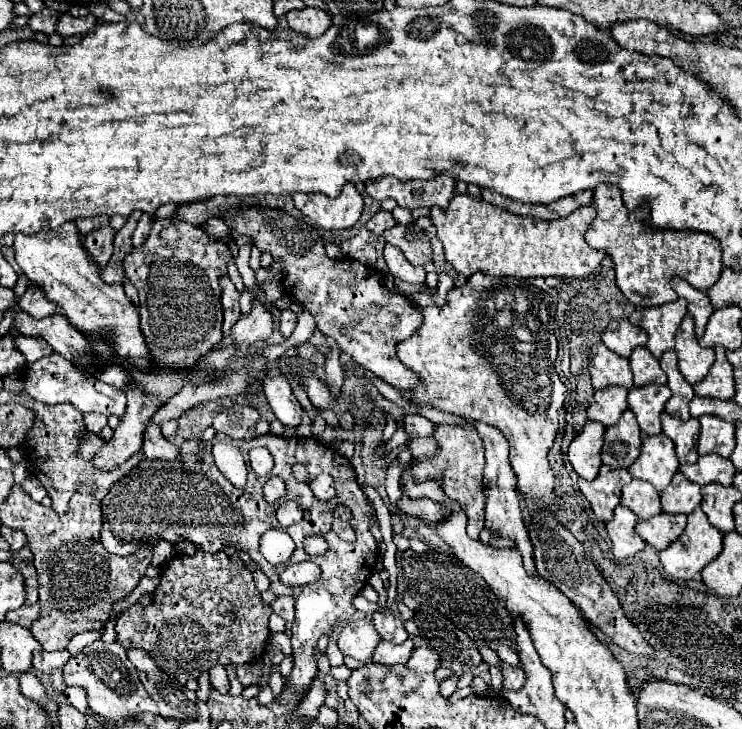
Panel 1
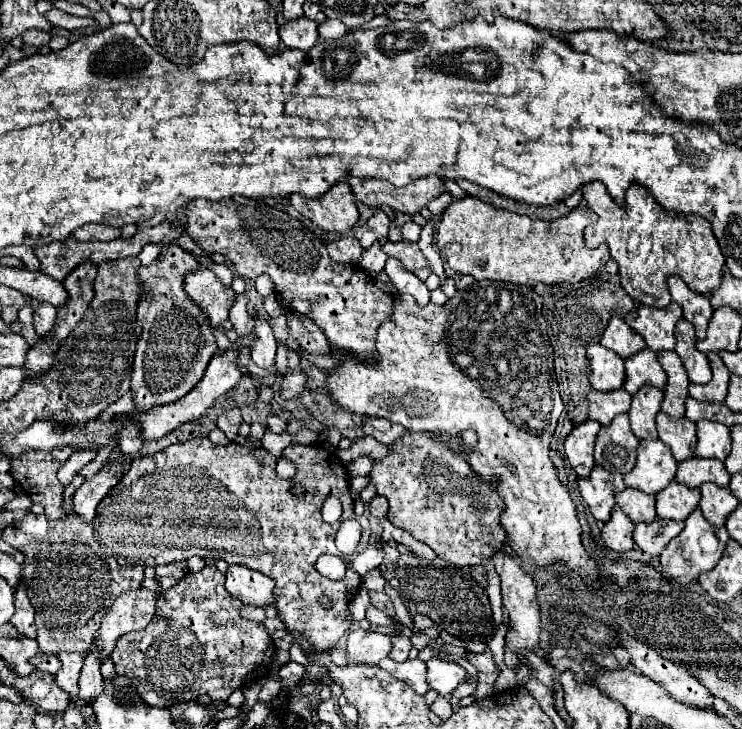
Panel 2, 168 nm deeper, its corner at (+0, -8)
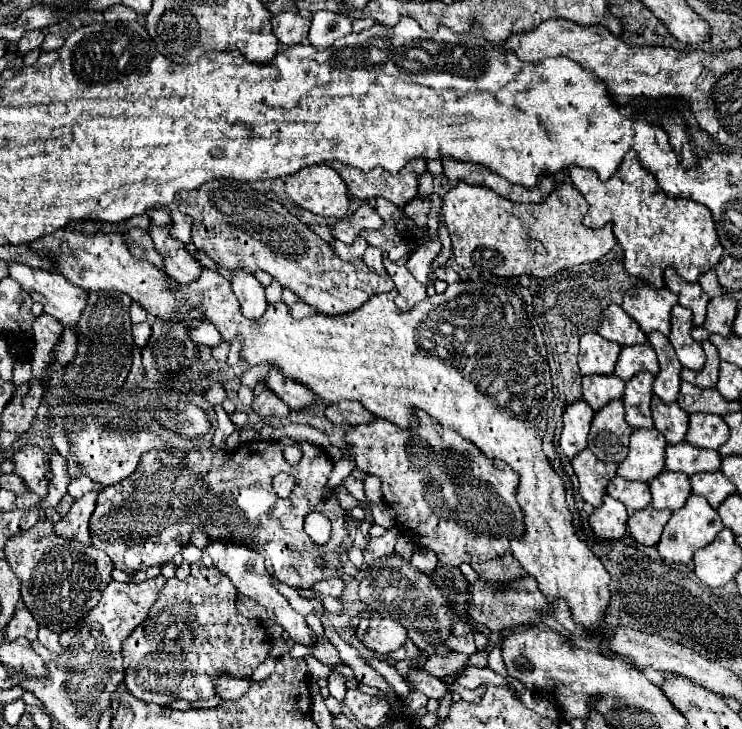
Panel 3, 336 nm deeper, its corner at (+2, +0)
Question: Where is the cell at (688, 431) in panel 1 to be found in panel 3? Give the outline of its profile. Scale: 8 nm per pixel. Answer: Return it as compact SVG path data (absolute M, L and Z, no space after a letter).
M653 396L651 412L653 412L655 428L667 438L669 444L679 444L685 440L689 428L689 414L683 412L677 402L665 404L661 402L661 398Z

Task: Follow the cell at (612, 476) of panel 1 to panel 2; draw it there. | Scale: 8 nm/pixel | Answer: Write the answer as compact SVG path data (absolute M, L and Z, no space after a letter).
M601 466L593 468L593 474L589 478L579 480L579 492L583 500L589 504L591 514L597 522L607 522L611 518L611 510L615 508L615 496L617 490L625 490L625 482L621 474L607 472Z

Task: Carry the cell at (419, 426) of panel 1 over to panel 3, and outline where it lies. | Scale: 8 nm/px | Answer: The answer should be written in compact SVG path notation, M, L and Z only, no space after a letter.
M339 400L335 404L329 404L325 408L325 416L333 424L347 424L347 426L365 424L375 418L375 416L371 416L371 412L367 412L367 408L363 408L363 404L359 404L355 400Z

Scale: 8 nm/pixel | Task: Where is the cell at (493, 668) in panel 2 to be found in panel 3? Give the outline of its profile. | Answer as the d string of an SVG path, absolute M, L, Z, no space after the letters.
M449 652L449 654L433 654L425 660L423 670L427 670L427 674L433 674L435 678L443 678L447 674L453 674L455 670L463 670L463 666L467 664L467 654L461 652Z

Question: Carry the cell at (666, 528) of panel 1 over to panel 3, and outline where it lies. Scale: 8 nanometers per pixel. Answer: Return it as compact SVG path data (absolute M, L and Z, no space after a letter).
M655 508L635 510L627 520L629 534L639 544L655 546L659 542L661 530L669 518L671 518L671 510L655 510Z

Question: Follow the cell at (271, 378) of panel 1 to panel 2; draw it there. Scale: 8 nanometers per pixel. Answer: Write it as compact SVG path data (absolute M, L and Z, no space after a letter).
M255 314L255 330L253 330L255 338L253 338L253 352L251 358L257 366L265 368L269 374L279 376L277 366L275 366L275 350L277 350L277 340L273 336L273 330L269 326L269 322L265 318L259 318Z

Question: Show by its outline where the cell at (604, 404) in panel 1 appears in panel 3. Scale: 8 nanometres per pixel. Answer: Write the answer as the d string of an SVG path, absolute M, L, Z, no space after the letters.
M591 374L591 376L583 376L581 386L583 386L583 400L593 410L599 410L607 402L611 402L613 398L621 398L623 396L625 382L619 376L615 376L615 374L611 374L611 376Z

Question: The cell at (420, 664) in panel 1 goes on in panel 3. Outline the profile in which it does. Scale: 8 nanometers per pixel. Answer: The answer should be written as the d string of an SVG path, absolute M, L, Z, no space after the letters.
M475 666L465 668L465 672L461 672L461 676L457 678L455 684L465 686L465 688L477 688L477 686L481 686L481 684L485 684L485 686L489 686L489 684L493 684L493 686L507 686L507 688L511 688L511 690L517 694L517 690L507 682L505 676L493 672L493 670L487 668L487 666L485 666L485 668L475 668Z

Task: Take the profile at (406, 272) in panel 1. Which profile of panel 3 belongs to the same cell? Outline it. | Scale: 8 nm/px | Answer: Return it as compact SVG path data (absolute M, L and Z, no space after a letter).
M383 254L383 266L385 266L387 274L391 276L391 280L395 282L395 288L399 292L395 296L395 304L401 310L411 310L415 304L419 304L427 296L425 284L417 282L403 264L395 264L395 262L387 260L387 254Z

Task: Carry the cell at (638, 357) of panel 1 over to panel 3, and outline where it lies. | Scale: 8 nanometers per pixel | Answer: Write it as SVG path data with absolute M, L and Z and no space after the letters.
M649 344L623 346L619 360L615 364L615 374L621 380L629 380L633 374L647 370L651 374L659 372L659 362L655 360L655 350Z

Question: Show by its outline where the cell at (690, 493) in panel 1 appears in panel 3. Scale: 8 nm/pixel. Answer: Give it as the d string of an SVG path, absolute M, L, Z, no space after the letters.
M663 470L659 476L655 476L649 482L649 488L651 488L651 496L653 496L651 504L655 510L683 508L685 500L691 496L689 476L683 472Z

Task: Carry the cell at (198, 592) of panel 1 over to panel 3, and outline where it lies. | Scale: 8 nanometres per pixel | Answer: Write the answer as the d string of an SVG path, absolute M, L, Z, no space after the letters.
M201 560L191 564L191 574L185 580L169 578L159 598L149 610L147 620L143 620L135 632L123 642L125 658L125 686L129 692L143 700L155 702L159 706L169 706L173 700L201 700L215 694L215 680L219 676L245 678L265 662L271 646L269 638L259 622L253 622L237 612L237 590L231 580L221 574L215 566L207 568Z

